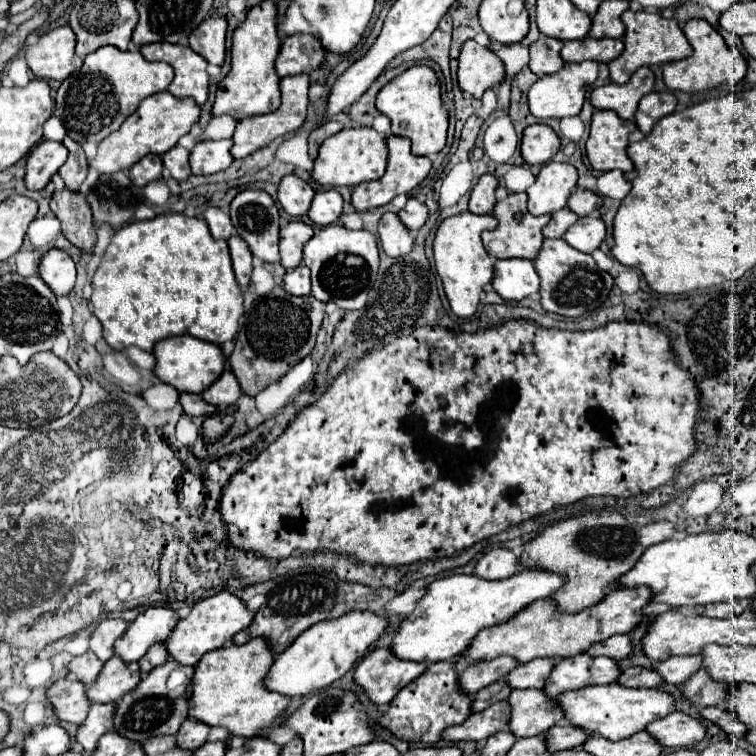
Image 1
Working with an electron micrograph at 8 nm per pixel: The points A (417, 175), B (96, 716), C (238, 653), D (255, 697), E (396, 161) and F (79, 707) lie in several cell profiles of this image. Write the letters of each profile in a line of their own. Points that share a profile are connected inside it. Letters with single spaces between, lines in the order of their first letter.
A E
B
C D
F

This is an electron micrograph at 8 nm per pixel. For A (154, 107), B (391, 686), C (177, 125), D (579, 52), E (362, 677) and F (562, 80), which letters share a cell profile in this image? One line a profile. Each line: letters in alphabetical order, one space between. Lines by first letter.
A C
B E
D
F

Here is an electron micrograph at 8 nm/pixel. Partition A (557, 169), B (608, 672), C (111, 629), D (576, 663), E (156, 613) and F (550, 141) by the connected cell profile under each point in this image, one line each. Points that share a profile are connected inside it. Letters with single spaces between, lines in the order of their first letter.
A
B D
C
E
F

